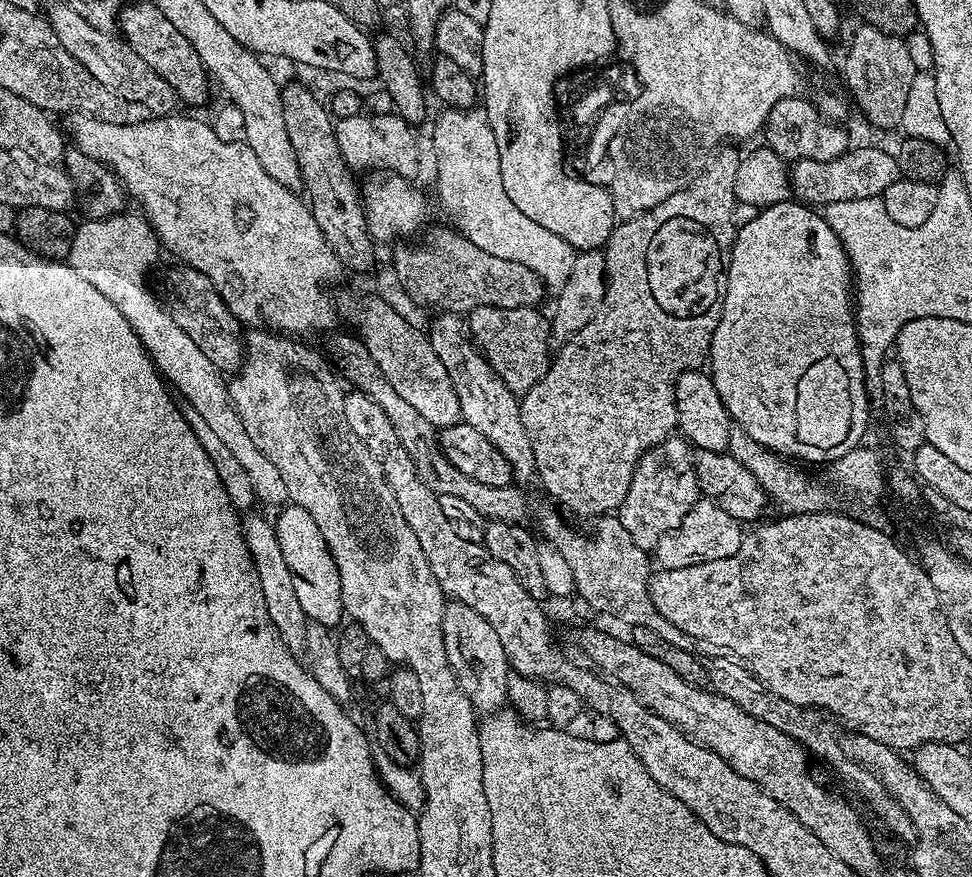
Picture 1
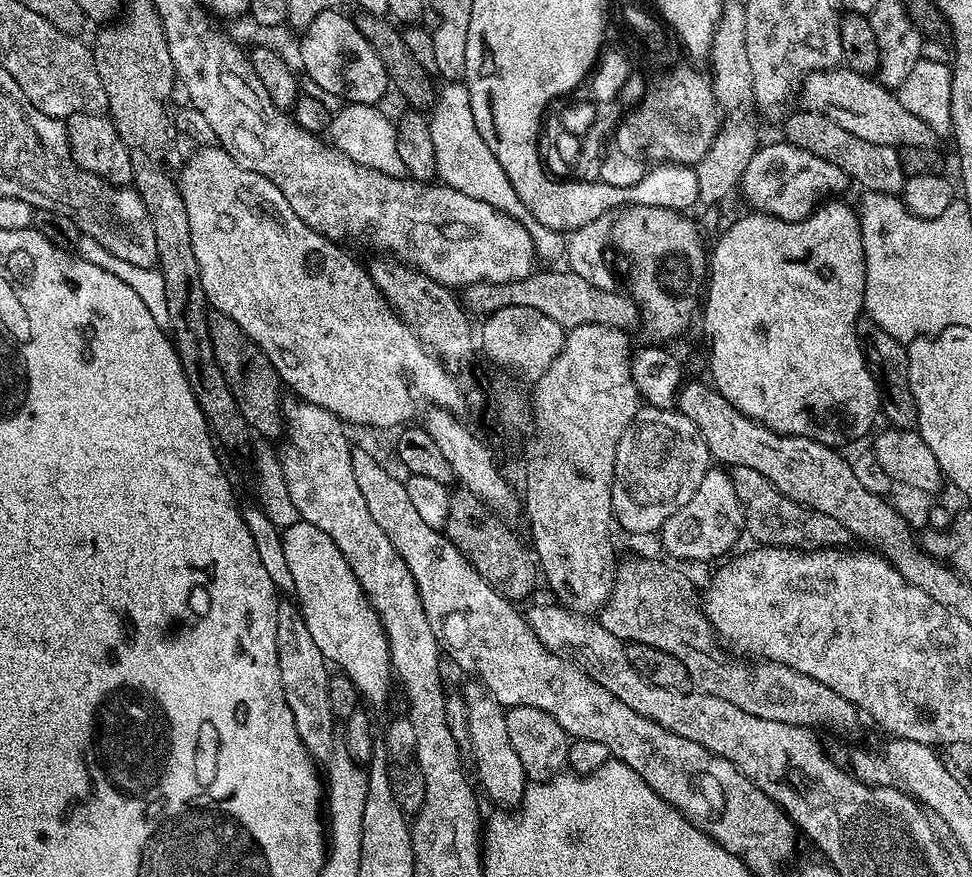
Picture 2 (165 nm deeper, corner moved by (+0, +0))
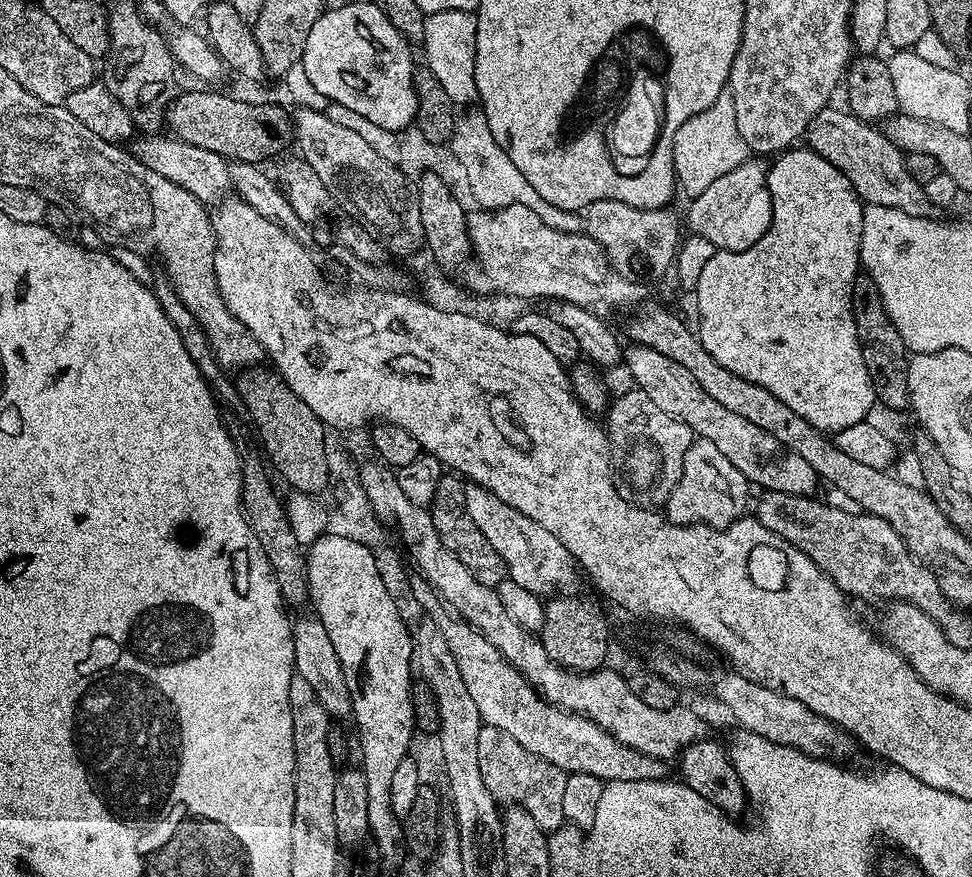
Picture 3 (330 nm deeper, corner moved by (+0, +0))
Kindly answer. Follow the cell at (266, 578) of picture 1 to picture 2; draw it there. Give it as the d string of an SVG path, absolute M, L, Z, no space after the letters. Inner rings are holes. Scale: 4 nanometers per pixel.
M281 603L274 639L276 661L282 678L282 690L286 694L290 714L294 714L294 724L298 734L313 760L327 761L332 754L332 748L338 743L338 736L335 736L338 724L331 714L330 693L327 685L330 665L324 659L322 650L318 650L314 638L310 638L310 630L306 630L306 622L295 603Z

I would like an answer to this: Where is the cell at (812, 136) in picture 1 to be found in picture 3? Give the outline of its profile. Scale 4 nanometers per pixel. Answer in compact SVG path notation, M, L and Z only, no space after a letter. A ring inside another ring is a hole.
M843 107L840 108L823 108L814 117L806 133L807 147L838 166L838 170L842 170L842 174L850 178L854 190L864 204L890 206L911 216L932 216L934 207L927 198L925 185L910 178L910 170L906 170L904 161L905 153L894 147L881 129L880 132L876 129L879 127L873 126L867 120L860 120Z

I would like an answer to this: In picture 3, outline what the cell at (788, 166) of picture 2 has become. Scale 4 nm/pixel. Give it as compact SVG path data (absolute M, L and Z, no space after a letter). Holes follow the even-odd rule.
M759 159L745 160L730 174L722 174L702 194L691 197L688 220L686 216L689 233L709 239L725 252L741 252L758 243L772 225L772 195L768 189L768 168L756 160Z

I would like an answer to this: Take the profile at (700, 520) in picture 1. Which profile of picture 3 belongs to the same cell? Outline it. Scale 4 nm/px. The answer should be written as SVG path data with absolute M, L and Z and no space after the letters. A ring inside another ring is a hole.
M693 439L690 450L682 462L682 478L670 494L666 505L666 515L672 524L709 524L712 528L727 528L735 520L741 519L749 511L747 478L714 446L714 442Z

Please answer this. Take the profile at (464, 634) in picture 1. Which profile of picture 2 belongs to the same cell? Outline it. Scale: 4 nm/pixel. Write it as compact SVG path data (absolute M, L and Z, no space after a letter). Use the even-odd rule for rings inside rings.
M475 682L476 684L468 684L464 688L464 692L462 691L462 699L464 701L464 714L466 717L466 736L467 739L470 738L472 742L472 752L476 755L476 768L480 771L480 784L479 787L482 789L484 787L484 792L489 796L490 799L496 803L496 806L503 806L505 809L512 810L517 807L524 799L524 790L529 787L530 781L528 779L528 775L524 773L524 767L522 766L522 758L518 758L518 754L514 754L514 746L510 744L510 730L506 728L506 718L504 717L504 713L506 711L503 704L500 704L496 701L494 697L492 697L492 693L488 691L487 688L484 687L483 683Z

